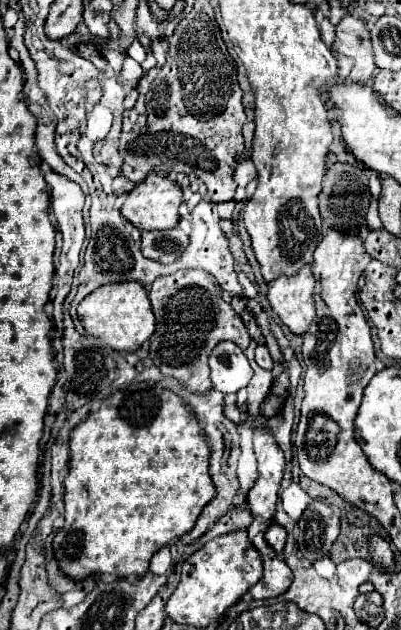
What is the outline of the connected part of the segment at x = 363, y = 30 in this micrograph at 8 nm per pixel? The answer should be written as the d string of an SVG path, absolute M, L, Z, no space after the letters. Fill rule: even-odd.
M343 17L341 23L335 27L335 41L333 51L349 55L355 65L351 69L353 81L369 81L375 69L369 31L361 19Z

